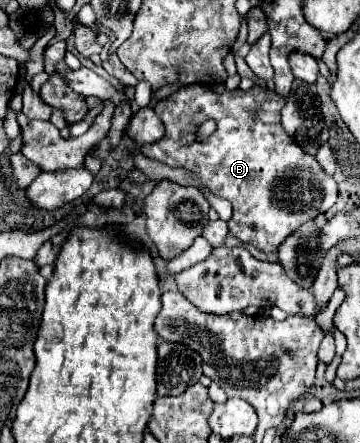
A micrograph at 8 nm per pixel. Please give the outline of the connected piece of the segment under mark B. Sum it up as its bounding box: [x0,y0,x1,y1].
[141,85,337,253]

